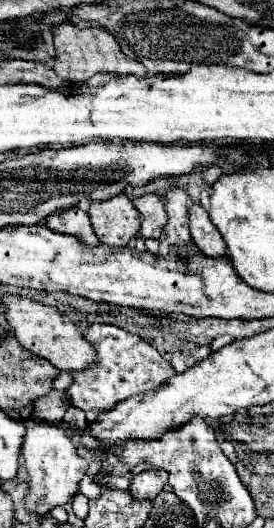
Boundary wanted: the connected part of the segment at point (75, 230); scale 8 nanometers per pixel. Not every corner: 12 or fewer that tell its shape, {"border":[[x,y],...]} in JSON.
{"border":[[79,207],[47,217],[51,231],[99,245],[89,215]]}

